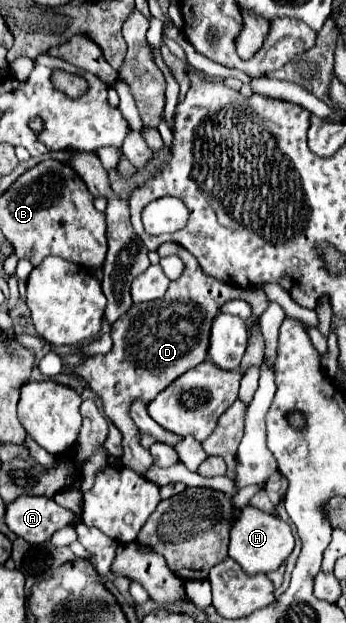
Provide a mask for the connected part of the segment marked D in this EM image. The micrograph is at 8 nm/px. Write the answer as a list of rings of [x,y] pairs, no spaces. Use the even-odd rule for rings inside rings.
[[[177,249],[179,259],[185,269],[179,279],[171,281],[165,297],[141,305],[131,305],[129,313],[121,315],[111,325],[113,349],[107,355],[91,355],[73,367],[73,373],[83,379],[91,391],[103,401],[105,415],[115,423],[115,427],[123,433],[123,457],[121,463],[131,467],[139,475],[143,475],[153,457],[149,449],[141,447],[141,437],[137,425],[129,417],[129,405],[133,401],[145,401],[149,405],[153,397],[171,385],[173,379],[197,367],[207,359],[209,351],[209,329],[213,317],[219,313],[221,305],[229,299],[245,299],[253,307],[253,315],[261,315],[267,307],[267,297],[261,289],[239,289],[223,281],[215,281],[215,277],[207,277],[199,267],[197,259],[185,249]]]

